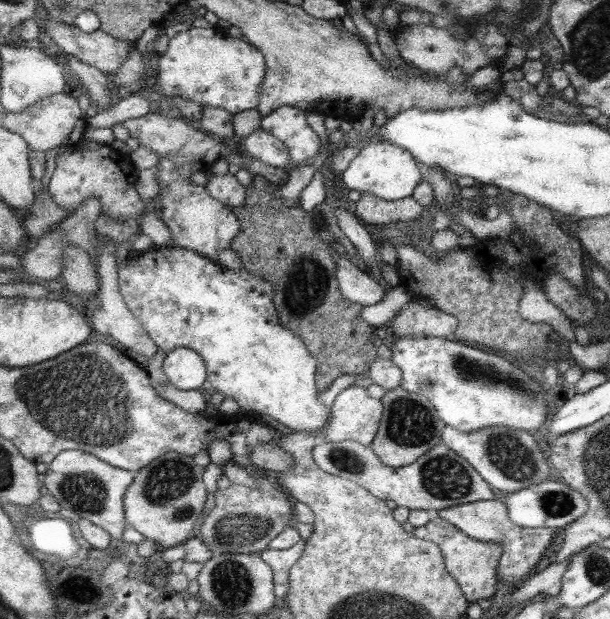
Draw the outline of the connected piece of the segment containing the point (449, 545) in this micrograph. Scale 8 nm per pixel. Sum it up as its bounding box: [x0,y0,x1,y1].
[414,517,502,603]

